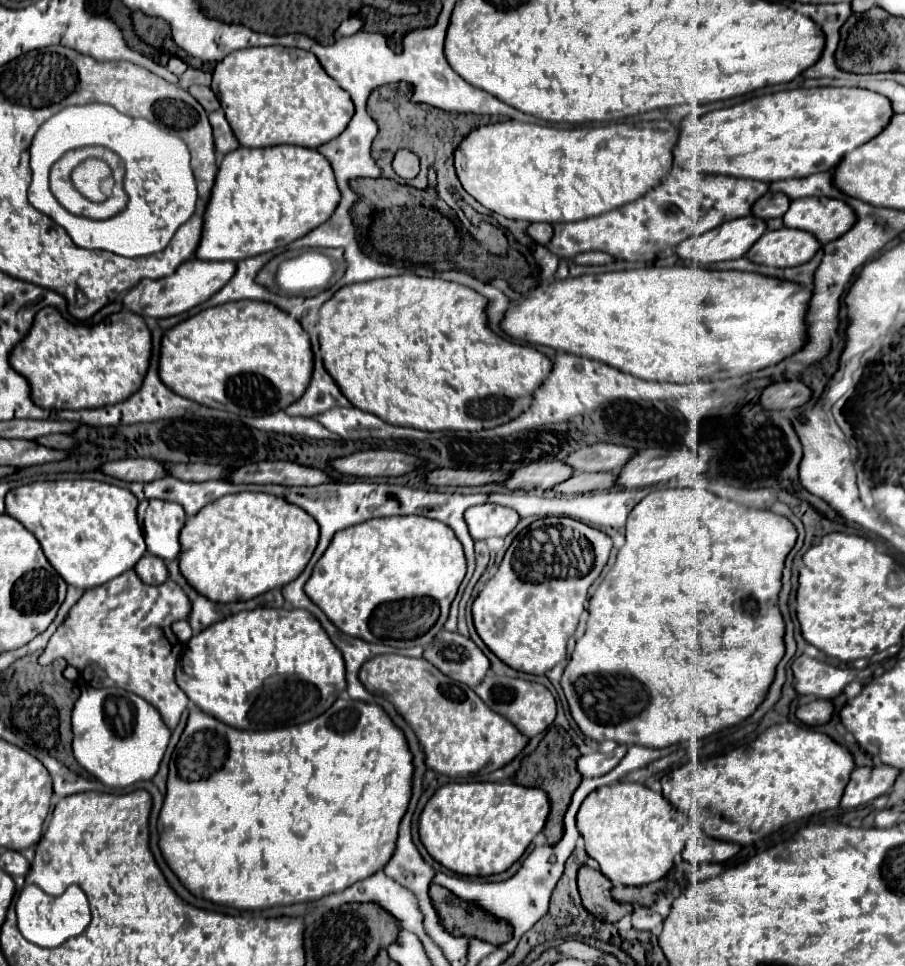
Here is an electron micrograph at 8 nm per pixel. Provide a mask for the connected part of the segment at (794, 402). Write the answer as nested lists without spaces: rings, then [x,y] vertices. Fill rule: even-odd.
[[[780,381],[772,383],[762,391],[764,409],[796,409],[812,397],[812,391],[802,381]]]

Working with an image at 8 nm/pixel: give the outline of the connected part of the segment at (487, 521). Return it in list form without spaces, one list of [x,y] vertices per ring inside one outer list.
[[[474,505],[464,513],[464,521],[472,539],[488,539],[488,537],[506,537],[516,523],[520,521],[518,513],[510,507],[502,505]]]

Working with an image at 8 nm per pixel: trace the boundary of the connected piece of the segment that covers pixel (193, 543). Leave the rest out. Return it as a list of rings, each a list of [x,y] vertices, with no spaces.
[[[236,493],[208,503],[184,523],[178,567],[182,577],[212,601],[248,601],[296,579],[316,543],[318,523],[300,507],[268,493]]]

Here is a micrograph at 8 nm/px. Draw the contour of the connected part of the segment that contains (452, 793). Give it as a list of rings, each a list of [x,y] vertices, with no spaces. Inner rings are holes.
[[[446,783],[428,799],[418,819],[420,841],[446,869],[466,877],[488,877],[506,871],[522,857],[550,813],[542,789],[516,783]]]

